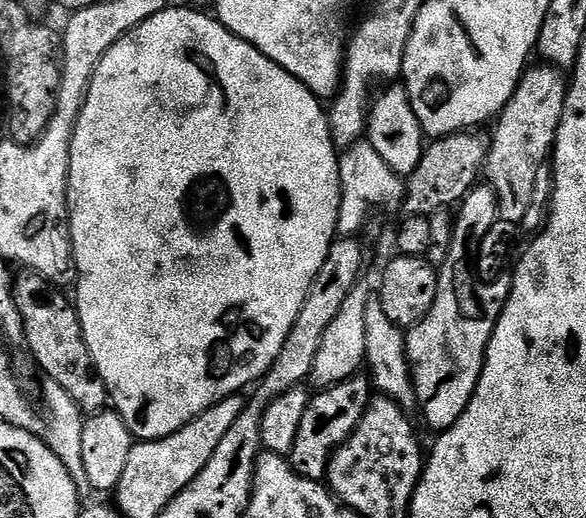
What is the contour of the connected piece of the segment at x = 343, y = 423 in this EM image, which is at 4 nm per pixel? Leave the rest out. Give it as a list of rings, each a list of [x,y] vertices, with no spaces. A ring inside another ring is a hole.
[[[357,376],[338,386],[322,389],[310,397],[307,412],[303,412],[303,420],[299,423],[299,434],[295,436],[295,442],[287,455],[287,461],[296,474],[313,482],[321,482],[326,477],[329,457],[353,435],[363,412],[369,406],[370,383],[366,382]]]

